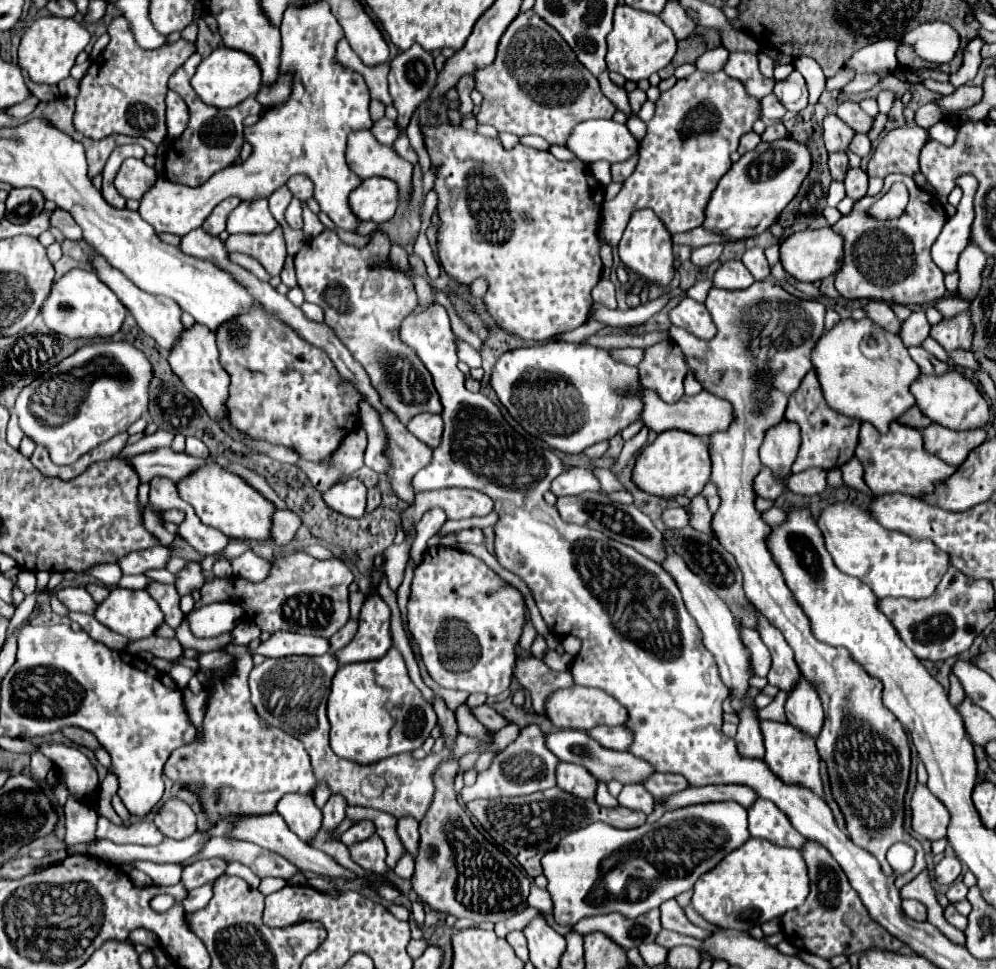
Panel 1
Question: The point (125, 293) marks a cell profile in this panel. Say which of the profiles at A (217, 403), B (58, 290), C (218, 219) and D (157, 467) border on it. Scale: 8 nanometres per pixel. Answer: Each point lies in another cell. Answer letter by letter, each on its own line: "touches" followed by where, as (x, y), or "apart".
A: touches (177, 339)
B: touches (111, 290)
C: apart
D: apart

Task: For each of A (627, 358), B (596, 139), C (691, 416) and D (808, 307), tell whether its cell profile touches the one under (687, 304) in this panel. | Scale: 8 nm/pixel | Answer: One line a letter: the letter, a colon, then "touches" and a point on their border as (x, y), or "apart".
A: apart
B: apart
C: apart
D: touches (694, 334)

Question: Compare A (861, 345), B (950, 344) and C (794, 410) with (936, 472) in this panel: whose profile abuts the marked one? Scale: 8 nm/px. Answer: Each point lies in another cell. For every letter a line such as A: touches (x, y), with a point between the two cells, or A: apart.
A: touches (876, 428)
B: apart
C: touches (858, 438)

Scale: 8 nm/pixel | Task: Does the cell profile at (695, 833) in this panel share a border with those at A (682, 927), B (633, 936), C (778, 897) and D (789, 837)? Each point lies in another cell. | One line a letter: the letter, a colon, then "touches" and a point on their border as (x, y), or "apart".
A: touches (665, 901)
B: touches (614, 912)
C: touches (719, 861)
D: touches (748, 823)

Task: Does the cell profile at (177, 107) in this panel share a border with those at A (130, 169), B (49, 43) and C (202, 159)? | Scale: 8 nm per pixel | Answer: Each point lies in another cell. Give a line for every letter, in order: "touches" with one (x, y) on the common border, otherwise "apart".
A: apart
B: apart
C: touches (187, 110)

